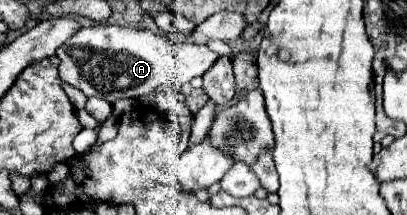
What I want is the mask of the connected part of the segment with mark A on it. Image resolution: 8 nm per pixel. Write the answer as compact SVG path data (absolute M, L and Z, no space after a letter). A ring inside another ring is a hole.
M95 24L81 28L63 48L57 50L57 56L61 60L59 64L59 78L75 88L79 88L85 96L99 96L103 100L109 100L113 104L115 100L121 98L139 98L143 94L155 92L159 86L171 86L175 90L181 90L183 84L193 80L195 76L205 74L213 62L219 58L217 52L209 50L207 46L201 44L177 44L167 36L159 36L151 30L143 28L131 28L131 26L119 26L119 24ZM75 48L83 48L89 52L89 58L77 58L73 54Z

